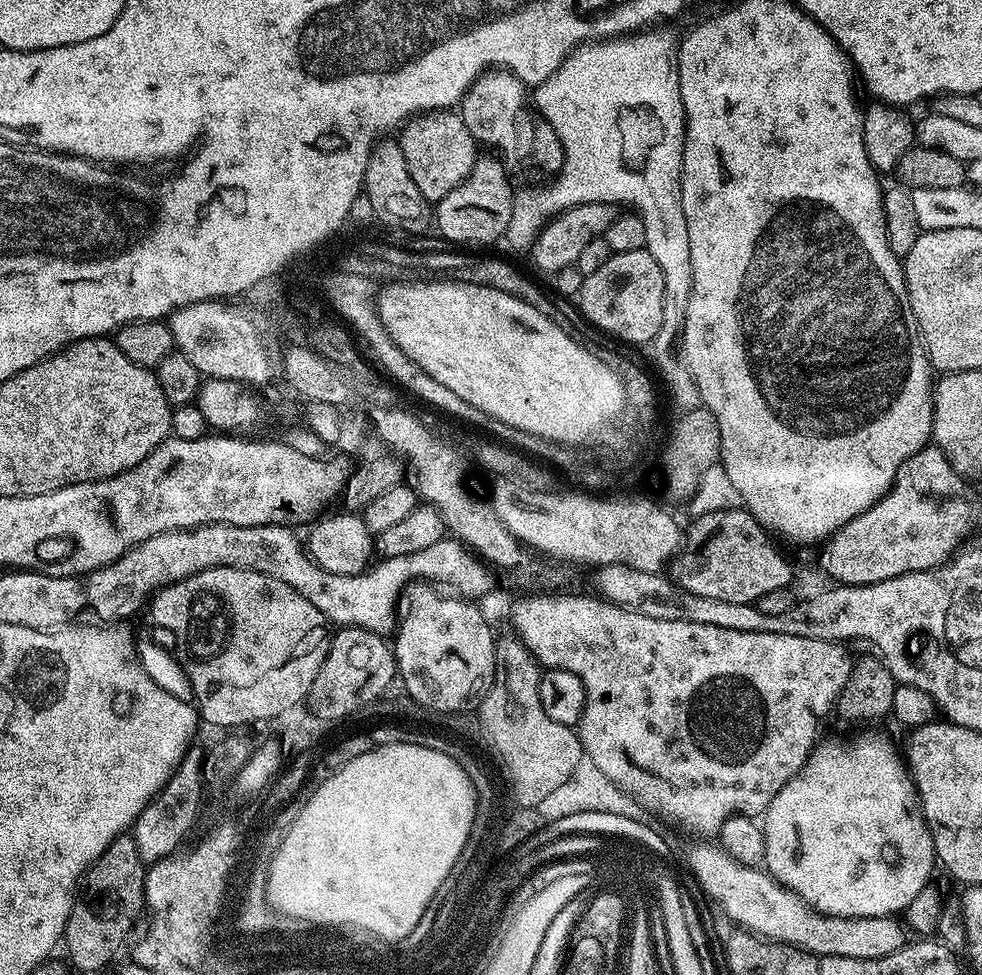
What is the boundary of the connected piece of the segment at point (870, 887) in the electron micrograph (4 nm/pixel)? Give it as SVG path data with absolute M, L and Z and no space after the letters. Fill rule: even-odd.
M864 732L861 736L848 736L845 740L821 739L813 748L808 761L774 794L770 806L762 813L762 827L764 830L764 855L763 867L768 875L775 878L789 892L807 902L812 909L823 916L841 916L847 920L854 918L874 918L875 916L896 916L908 909L910 902L918 898L922 886L926 886L933 879L932 871L937 871L938 861L936 847L932 841L932 831L928 829L928 820L924 817L924 806L920 803L920 794L916 791L916 781L912 779L909 765L905 757L896 749L896 744L888 736L880 732Z

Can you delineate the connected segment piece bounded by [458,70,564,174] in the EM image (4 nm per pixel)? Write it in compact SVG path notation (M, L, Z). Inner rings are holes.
M485 70L476 77L464 97L460 99L458 111L466 130L481 145L489 144L505 161L525 164L528 168L541 168L555 174L563 165L563 146L555 133L533 109L524 105L526 85L523 80L507 70Z

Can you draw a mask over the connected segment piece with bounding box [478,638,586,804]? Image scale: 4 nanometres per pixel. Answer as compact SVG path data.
M501 639L497 643L499 680L494 681L484 695L478 716L479 719L488 721L497 748L500 748L500 752L508 760L520 800L532 804L560 792L577 770L578 764L586 757L579 735L573 729L562 726L562 722L552 721L546 710L542 710L542 702L538 698L542 669L519 639L511 639Z

